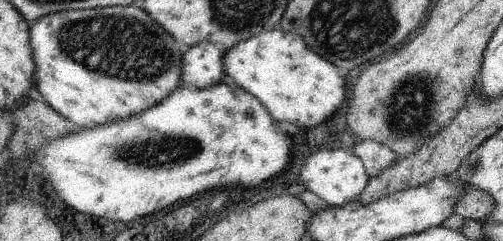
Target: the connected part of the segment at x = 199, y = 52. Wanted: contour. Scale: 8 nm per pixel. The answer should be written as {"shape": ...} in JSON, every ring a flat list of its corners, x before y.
{"shape":[[212,42,189,48,183,57,182,84,202,89,227,80,225,53,225,49]]}

